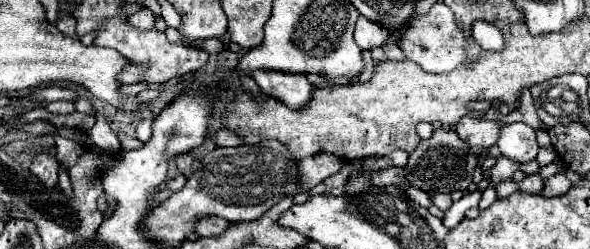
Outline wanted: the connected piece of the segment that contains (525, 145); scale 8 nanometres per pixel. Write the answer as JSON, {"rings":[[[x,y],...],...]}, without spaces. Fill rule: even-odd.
{"rings":[[[514,122],[502,128],[498,148],[502,156],[510,158],[512,162],[532,162],[538,154],[538,142],[536,142],[536,132],[524,122]]]}

